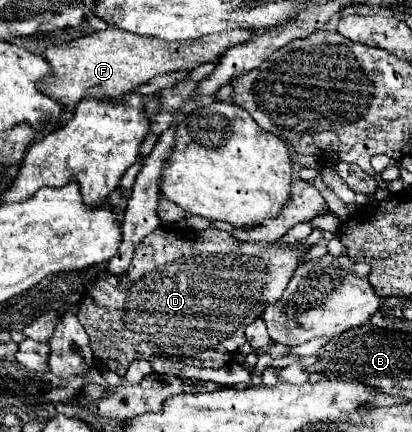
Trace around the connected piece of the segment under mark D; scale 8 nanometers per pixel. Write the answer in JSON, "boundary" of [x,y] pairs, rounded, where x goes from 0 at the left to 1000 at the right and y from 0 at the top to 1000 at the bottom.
{"boundary":[[[381,528],[328,579],[303,639],[274,639],[269,630],[235,634],[192,699],[197,713],[187,731],[221,782],[231,829],[289,870],[303,870],[308,847],[328,829],[367,833],[371,824],[434,833],[473,852],[532,856],[551,847],[561,819],[595,796],[595,759],[624,741],[653,704],[682,690],[721,620],[721,602],[740,583],[745,574],[701,565],[672,574],[653,560],[575,560],[556,537],[517,528]]]}

